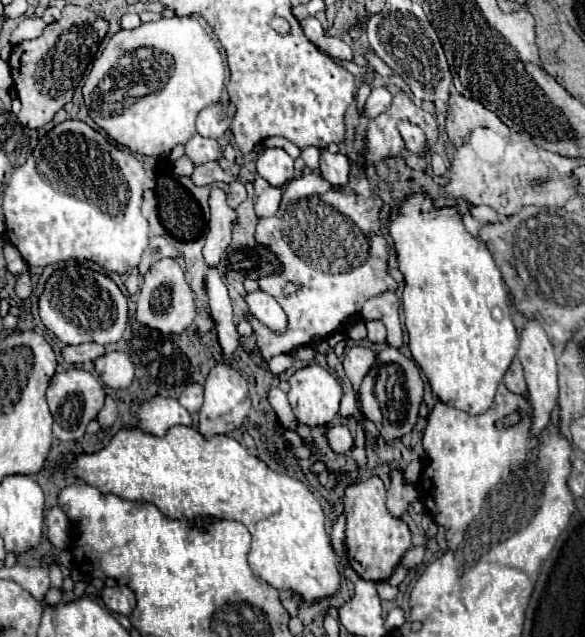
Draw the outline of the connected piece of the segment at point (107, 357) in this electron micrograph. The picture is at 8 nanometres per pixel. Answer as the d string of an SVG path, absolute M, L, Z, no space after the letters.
M109 352L99 356L95 362L95 372L109 388L129 388L133 380L133 364L125 352Z

